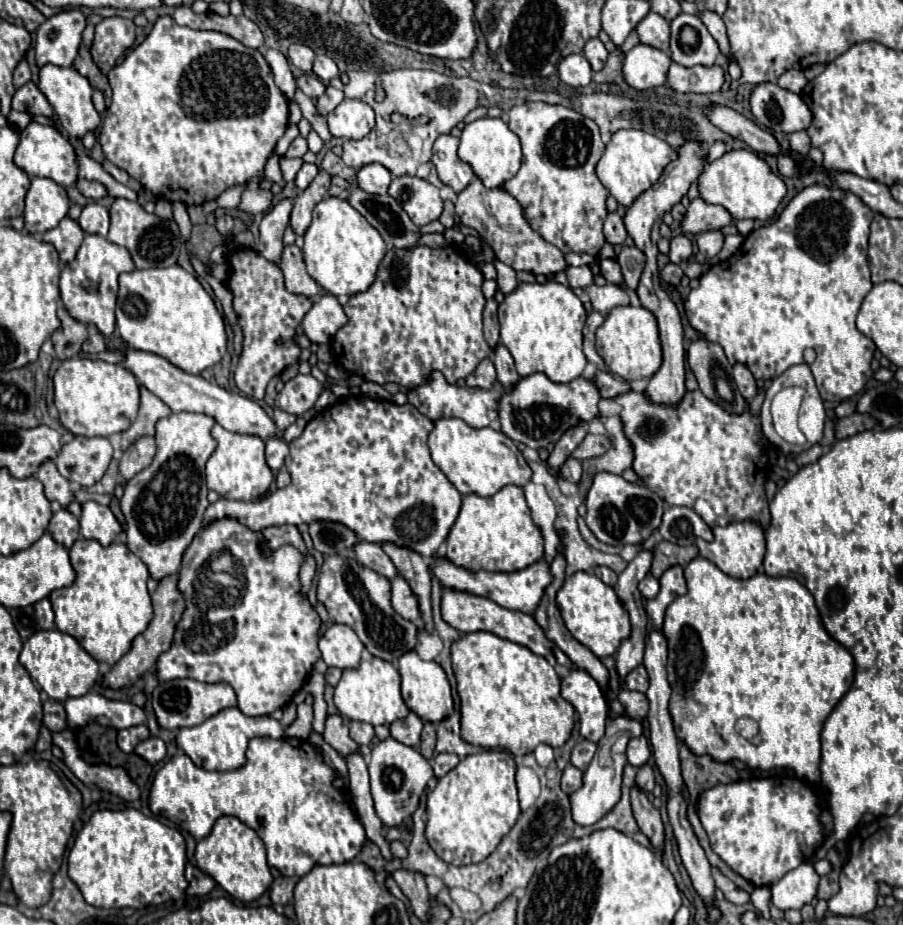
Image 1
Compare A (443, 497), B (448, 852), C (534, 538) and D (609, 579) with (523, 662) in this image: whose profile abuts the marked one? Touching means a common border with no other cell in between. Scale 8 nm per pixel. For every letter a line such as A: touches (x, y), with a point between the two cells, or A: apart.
A: apart
B: touches (494, 749)
C: apart
D: apart

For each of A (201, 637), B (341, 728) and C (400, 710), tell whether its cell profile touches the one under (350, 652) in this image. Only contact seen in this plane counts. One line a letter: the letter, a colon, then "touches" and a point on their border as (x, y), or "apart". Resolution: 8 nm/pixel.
A: touches (318, 647)
B: apart
C: touches (354, 667)

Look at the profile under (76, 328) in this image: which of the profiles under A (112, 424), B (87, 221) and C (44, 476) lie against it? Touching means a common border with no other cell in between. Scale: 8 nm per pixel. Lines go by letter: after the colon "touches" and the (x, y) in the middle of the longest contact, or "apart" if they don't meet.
A: touches (69, 358)
B: apart
C: apart

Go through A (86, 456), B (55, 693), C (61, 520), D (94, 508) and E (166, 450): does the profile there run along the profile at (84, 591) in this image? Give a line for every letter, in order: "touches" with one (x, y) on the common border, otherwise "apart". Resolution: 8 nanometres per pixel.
A: apart
B: touches (78, 644)
C: touches (74, 542)
D: touches (98, 541)
E: touches (138, 558)

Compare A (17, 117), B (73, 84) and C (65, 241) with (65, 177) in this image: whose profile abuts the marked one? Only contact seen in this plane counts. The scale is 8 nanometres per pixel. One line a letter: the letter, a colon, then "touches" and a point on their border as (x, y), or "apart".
A: touches (26, 126)
B: touches (65, 134)
C: apart

